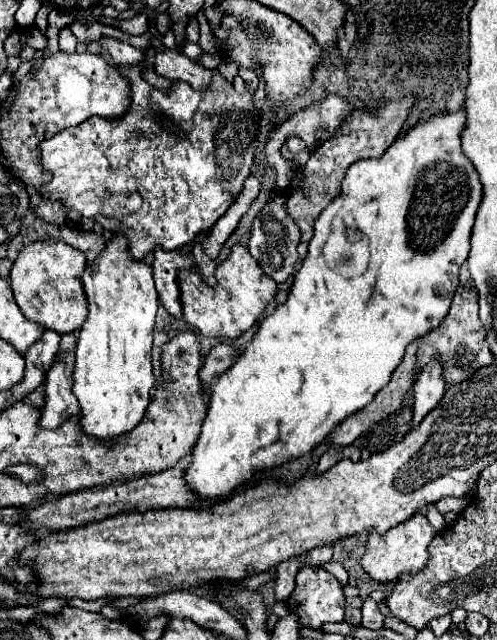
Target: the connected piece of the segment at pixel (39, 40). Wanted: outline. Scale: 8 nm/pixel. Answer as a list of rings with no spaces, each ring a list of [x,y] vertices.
[[[33,26],[27,30],[27,44],[36,50],[44,50],[47,46],[47,39],[38,28]]]

